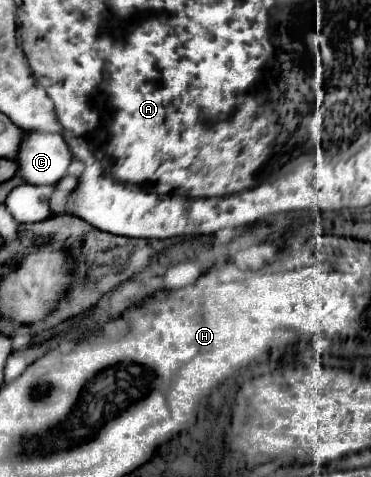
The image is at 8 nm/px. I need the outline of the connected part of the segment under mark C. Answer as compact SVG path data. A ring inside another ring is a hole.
M31 131L31 139L23 143L23 151L17 155L19 175L31 185L57 185L67 175L71 161L73 161L73 153L69 151L63 137L41 131Z

